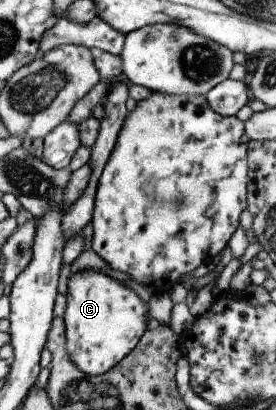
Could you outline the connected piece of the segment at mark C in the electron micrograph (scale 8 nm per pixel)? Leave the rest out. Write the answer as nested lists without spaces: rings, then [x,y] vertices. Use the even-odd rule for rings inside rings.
[[[81,269],[67,277],[63,324],[65,350],[84,374],[97,376],[114,367],[138,343],[147,325],[147,304],[136,293],[103,272]]]

